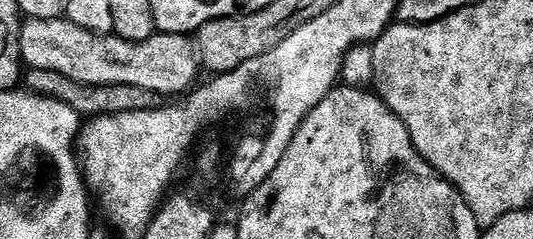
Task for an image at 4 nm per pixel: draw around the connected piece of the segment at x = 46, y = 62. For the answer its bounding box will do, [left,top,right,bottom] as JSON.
[21,17,198,97]

